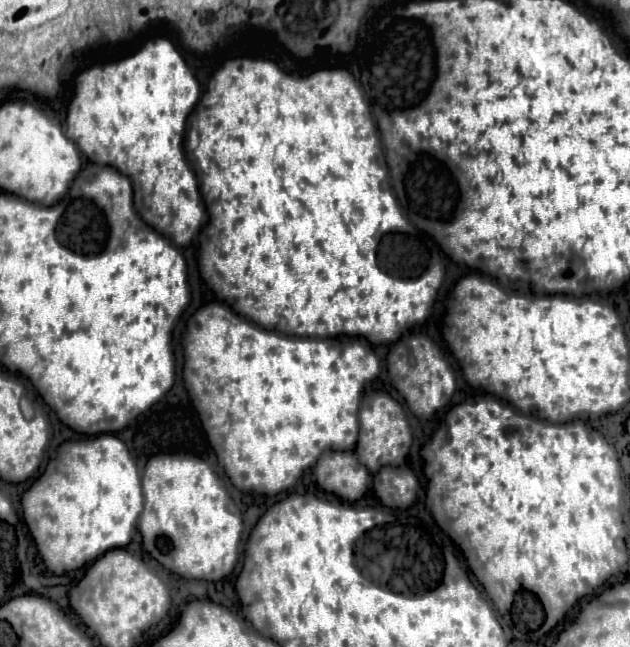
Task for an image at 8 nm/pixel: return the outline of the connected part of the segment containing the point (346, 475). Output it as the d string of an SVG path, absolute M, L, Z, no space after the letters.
M353 450L323 452L313 472L323 490L333 492L349 502L355 502L365 494L371 478L369 470L357 460Z

